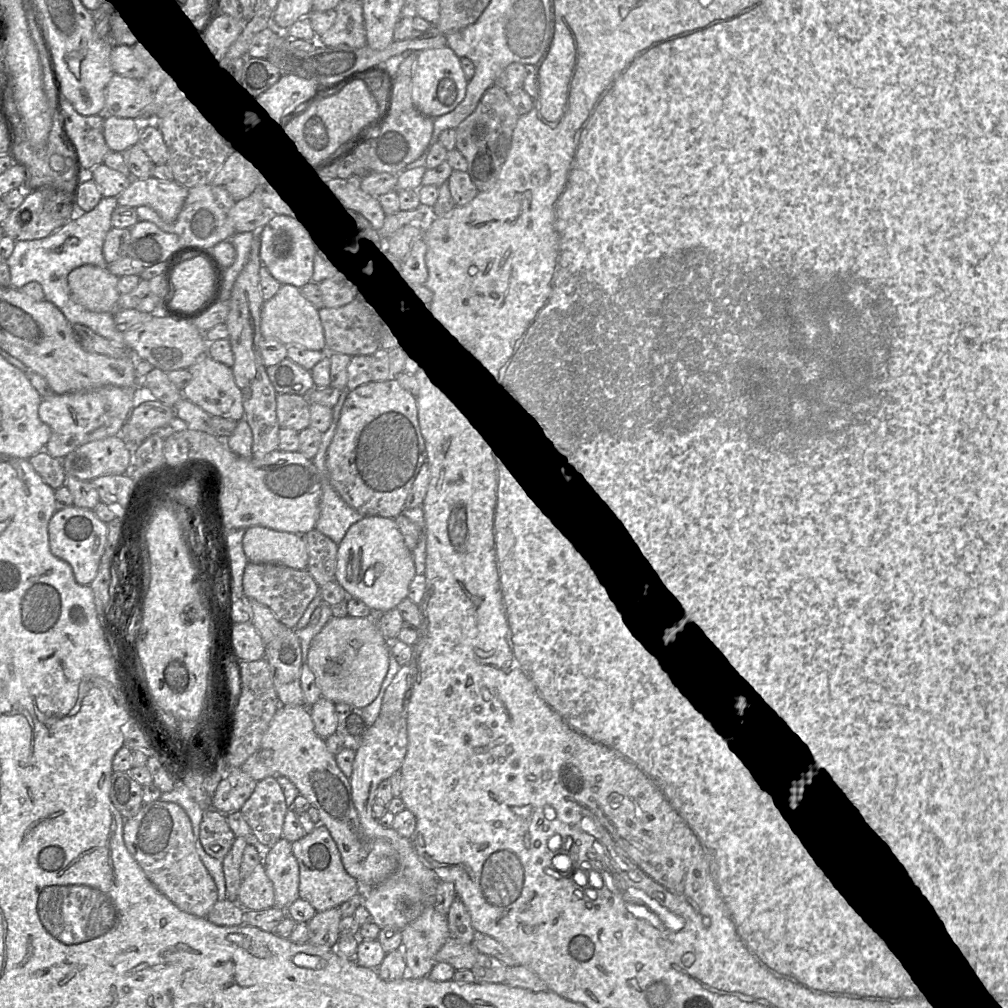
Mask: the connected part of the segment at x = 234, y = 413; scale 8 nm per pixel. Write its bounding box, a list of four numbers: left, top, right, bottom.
[182,353,245,422]

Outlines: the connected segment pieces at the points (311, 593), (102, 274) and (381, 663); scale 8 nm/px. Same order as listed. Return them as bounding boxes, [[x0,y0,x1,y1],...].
[[243,562,320,629],[68,264,119,313],[307,616,390,709]]

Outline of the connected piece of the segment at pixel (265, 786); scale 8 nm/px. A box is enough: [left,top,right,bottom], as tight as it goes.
[240,777,288,849]

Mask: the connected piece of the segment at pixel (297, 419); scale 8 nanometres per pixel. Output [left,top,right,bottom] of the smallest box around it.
[276,394,310,432]

